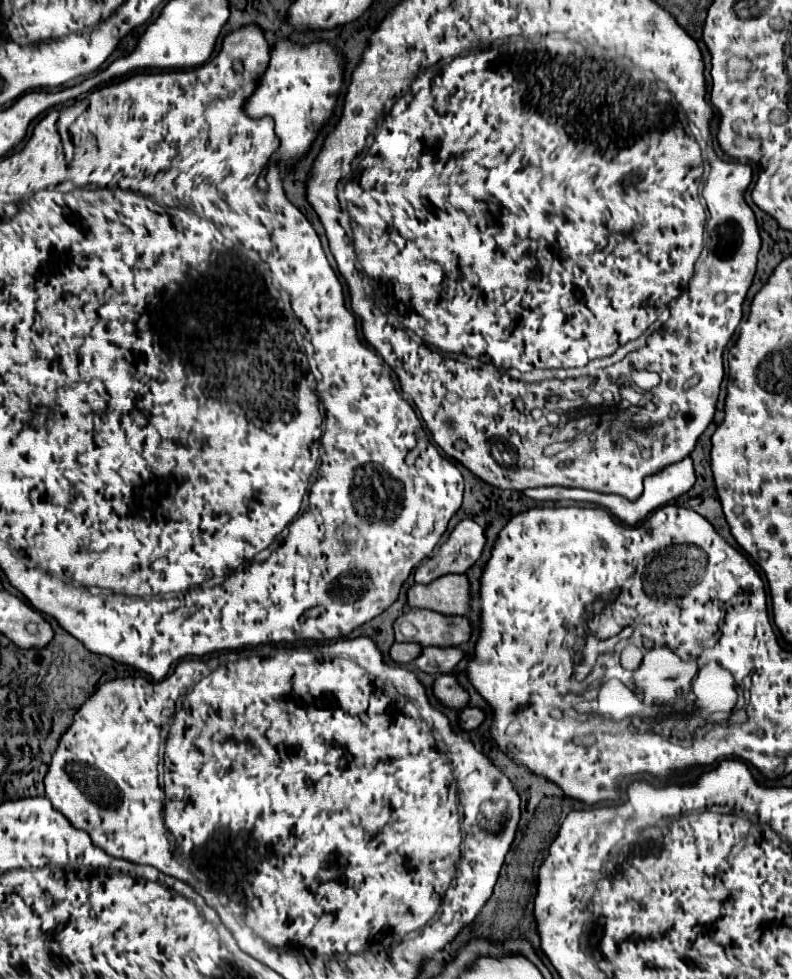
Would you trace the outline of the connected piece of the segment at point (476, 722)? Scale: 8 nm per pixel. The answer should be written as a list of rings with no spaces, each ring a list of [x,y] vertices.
[[[464,708],[460,714],[460,726],[464,730],[476,730],[486,718],[486,712],[482,708]]]

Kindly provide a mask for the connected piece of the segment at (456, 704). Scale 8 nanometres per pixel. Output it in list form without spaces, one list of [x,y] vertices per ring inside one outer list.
[[[442,674],[434,682],[434,694],[448,708],[464,708],[470,702],[470,694],[458,684],[454,674]]]

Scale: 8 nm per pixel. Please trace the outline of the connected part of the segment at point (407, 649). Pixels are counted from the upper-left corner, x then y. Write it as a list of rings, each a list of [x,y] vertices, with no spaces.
[[[396,642],[390,650],[390,656],[396,664],[408,664],[414,662],[418,658],[418,652],[422,652],[420,644],[412,644],[412,642]]]

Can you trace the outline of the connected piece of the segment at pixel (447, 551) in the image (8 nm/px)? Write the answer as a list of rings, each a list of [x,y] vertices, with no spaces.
[[[462,520],[438,548],[438,552],[416,568],[416,582],[430,584],[444,574],[468,572],[484,552],[484,530],[474,520]]]

